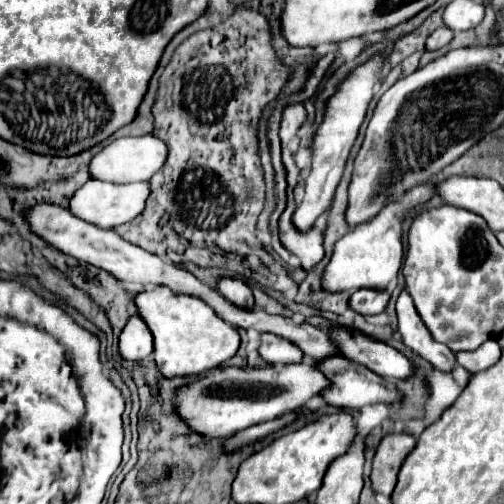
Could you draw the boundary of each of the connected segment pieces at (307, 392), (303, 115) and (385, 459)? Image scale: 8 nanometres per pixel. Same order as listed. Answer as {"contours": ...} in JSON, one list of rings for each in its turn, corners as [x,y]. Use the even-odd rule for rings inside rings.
{"contours":[[[[305,362],[283,366],[277,376],[273,376],[273,372],[273,368],[219,368],[213,374],[177,390],[177,412],[199,434],[205,434],[209,438],[229,438],[247,426],[273,420],[283,416],[285,412],[297,410],[311,396],[319,394],[323,388],[329,386],[327,378]]],[[[291,104],[291,106],[287,106],[285,112],[283,112],[283,122],[281,122],[281,130],[279,130],[281,140],[295,138],[297,130],[301,128],[301,124],[305,120],[307,120],[307,112],[305,112],[303,104]]],[[[387,434],[377,446],[371,470],[371,488],[391,498],[397,484],[397,474],[405,458],[415,448],[417,438],[411,434]]]]}

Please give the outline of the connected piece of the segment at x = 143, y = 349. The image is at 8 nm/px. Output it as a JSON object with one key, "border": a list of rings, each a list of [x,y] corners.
{"border":[[[139,314],[131,316],[119,336],[119,352],[125,360],[145,360],[153,352],[153,336]]]}

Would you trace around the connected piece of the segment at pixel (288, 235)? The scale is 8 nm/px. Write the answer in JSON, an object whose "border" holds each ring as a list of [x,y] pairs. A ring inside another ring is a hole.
{"border":[[[285,218],[279,220],[279,230],[281,230],[281,242],[301,258],[301,266],[305,270],[311,270],[315,264],[319,264],[325,256],[323,248],[323,238],[325,238],[325,228],[311,228],[311,230],[297,230],[293,224],[289,224]]]}

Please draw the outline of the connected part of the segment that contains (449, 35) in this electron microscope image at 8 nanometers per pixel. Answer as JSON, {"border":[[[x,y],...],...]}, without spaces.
{"border":[[[447,26],[443,28],[437,28],[429,38],[427,38],[427,50],[439,50],[443,46],[447,46],[451,40],[453,40],[455,32],[453,30],[447,30]]]}

